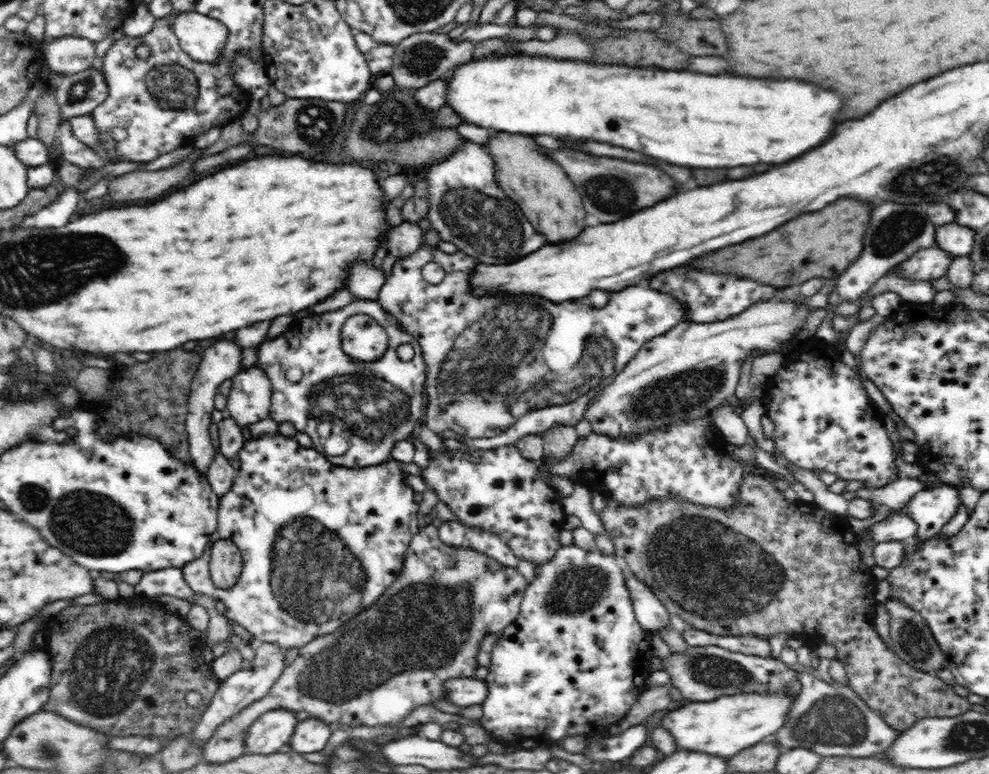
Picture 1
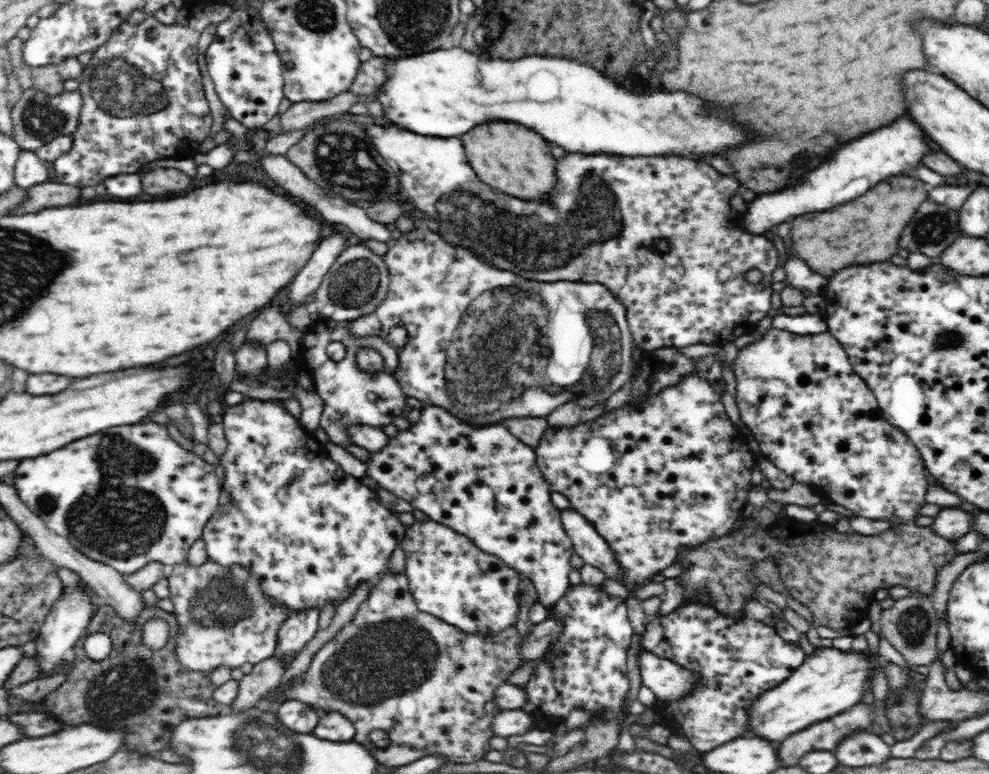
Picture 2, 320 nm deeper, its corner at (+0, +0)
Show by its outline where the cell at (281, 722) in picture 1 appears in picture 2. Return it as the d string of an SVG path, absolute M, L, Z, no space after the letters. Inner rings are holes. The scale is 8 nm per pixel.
M288 699L278 707L277 718L284 727L297 733L312 733L316 728L318 714L306 703Z

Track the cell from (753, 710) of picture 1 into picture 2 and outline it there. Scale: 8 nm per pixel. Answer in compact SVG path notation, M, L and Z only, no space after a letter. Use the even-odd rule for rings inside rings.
M836 648L816 649L783 681L760 694L749 710L747 736L764 736L782 742L786 736L800 732L811 724L829 720L862 703L864 692L872 688L876 657L864 653L841 652Z

